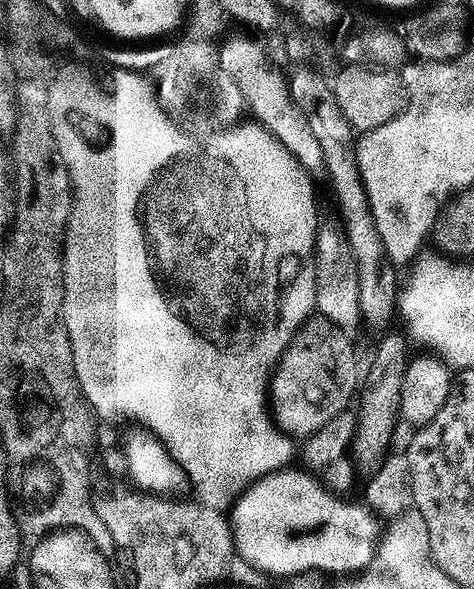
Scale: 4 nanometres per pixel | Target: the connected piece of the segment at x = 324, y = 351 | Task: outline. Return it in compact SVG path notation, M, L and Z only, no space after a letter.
M323 318L309 319L284 352L282 369L272 384L274 419L293 437L307 438L338 414L342 414L357 399L362 384L362 364L356 361L353 337L334 322Z

